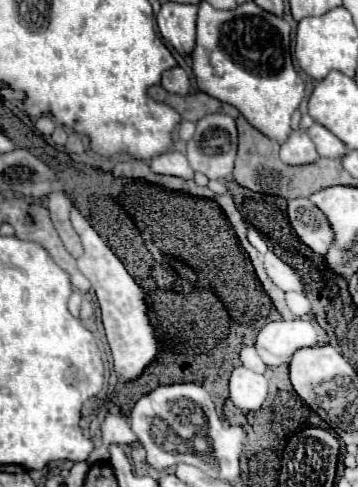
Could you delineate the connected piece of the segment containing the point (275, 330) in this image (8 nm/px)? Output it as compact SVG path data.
M302 319L272 321L256 337L256 349L268 367L288 365L298 349L316 345L316 329Z

